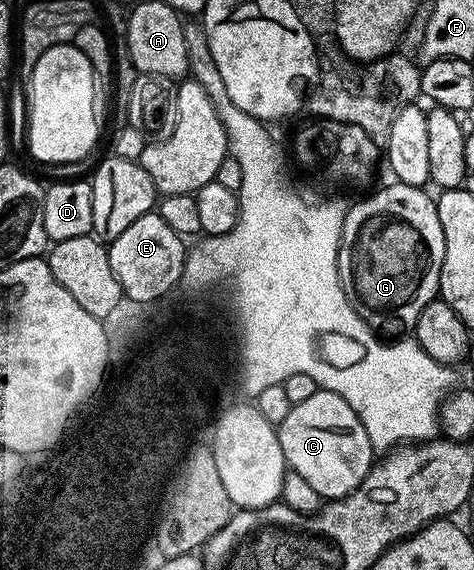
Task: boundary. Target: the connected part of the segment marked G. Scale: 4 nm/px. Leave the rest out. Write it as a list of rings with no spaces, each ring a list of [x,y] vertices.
[[[399,182],[391,183],[387,188],[382,188],[379,192],[372,193],[367,200],[362,200],[359,204],[354,205],[351,203],[347,207],[344,226],[342,227],[341,246],[338,247],[337,270],[340,274],[342,287],[346,289],[346,295],[350,297],[354,307],[358,309],[358,313],[366,319],[367,326],[373,328],[375,332],[383,337],[398,338],[414,329],[416,322],[420,318],[420,310],[424,310],[424,306],[428,306],[428,302],[432,302],[438,296],[440,270],[444,262],[444,230],[440,226],[440,214],[433,195],[429,196],[426,193],[428,191],[423,190],[421,187]]]

